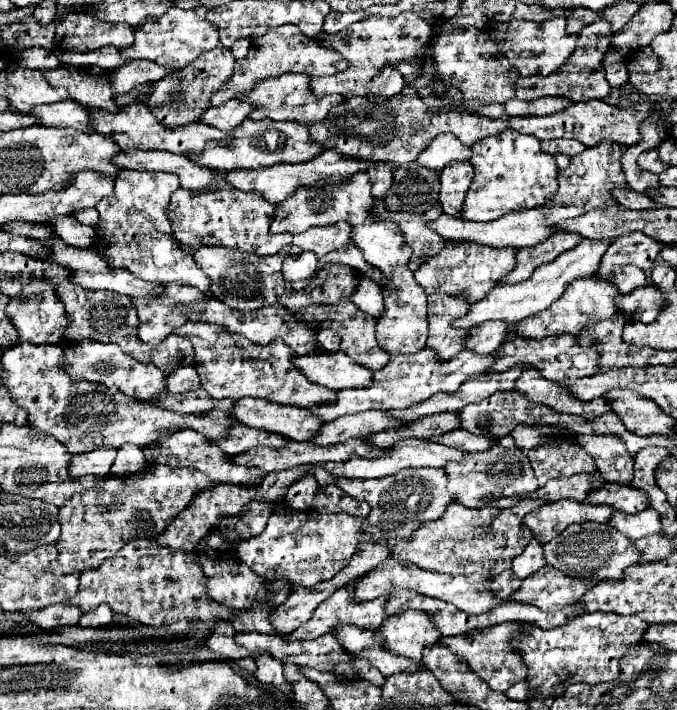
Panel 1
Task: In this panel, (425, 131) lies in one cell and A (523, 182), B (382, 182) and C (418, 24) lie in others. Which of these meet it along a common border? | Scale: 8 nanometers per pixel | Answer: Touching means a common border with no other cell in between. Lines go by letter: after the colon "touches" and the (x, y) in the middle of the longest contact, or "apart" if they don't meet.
A: touches (489, 136)
B: touches (384, 161)
C: touches (374, 95)

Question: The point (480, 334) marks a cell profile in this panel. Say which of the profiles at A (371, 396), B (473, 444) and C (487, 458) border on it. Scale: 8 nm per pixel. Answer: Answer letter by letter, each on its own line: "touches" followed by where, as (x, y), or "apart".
A: touches (477, 352)
B: apart
C: apart

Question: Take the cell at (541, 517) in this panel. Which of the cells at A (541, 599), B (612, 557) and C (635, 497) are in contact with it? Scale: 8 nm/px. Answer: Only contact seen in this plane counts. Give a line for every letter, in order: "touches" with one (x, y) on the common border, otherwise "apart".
A: apart
B: touches (573, 524)
C: touches (600, 504)

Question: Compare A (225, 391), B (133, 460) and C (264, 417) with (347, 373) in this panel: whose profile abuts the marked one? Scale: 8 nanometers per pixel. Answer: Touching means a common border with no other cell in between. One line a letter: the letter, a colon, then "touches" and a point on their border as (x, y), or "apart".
A: touches (307, 378)
B: apart
C: apart

